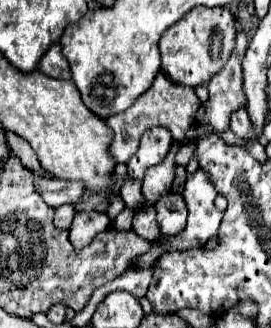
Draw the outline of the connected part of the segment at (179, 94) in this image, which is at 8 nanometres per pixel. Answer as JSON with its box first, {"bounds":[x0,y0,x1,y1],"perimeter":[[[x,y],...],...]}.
{"bounds":[107,72,201,162],"perimeter":[[[159,72],[151,84],[151,88],[147,92],[143,92],[133,106],[129,106],[129,110],[125,112],[119,112],[119,114],[113,114],[107,118],[107,124],[113,128],[115,132],[115,138],[113,138],[113,144],[111,144],[111,154],[117,162],[129,162],[131,156],[137,152],[139,148],[139,138],[143,136],[145,130],[149,128],[155,128],[155,126],[163,126],[167,128],[171,134],[173,134],[173,140],[177,140],[179,144],[183,144],[185,140],[185,132],[193,126],[195,122],[195,114],[199,110],[201,102],[199,98],[195,96],[195,90],[189,88],[189,86],[181,86],[181,84],[175,84],[167,78],[167,74]]]}

